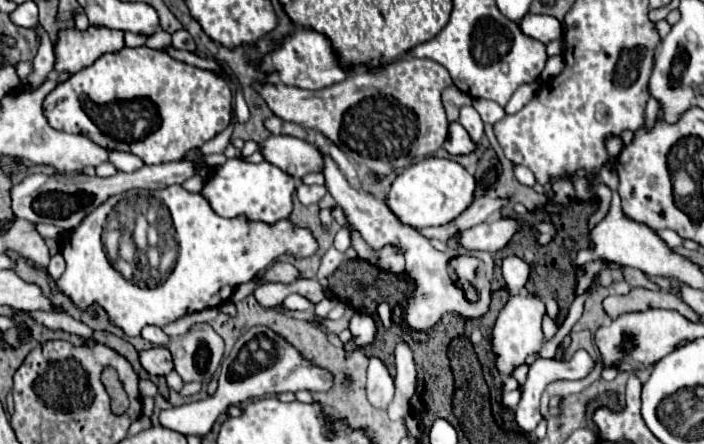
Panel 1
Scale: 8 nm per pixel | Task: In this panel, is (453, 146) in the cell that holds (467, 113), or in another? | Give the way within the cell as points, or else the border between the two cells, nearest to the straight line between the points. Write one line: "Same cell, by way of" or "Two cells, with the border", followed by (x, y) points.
Two cells, with the border (458, 122), (460, 123), (460, 125), (462, 125), (462, 127), (464, 127), (465, 132), (469, 133), (469, 136), (472, 138), (472, 141), (480, 143)

